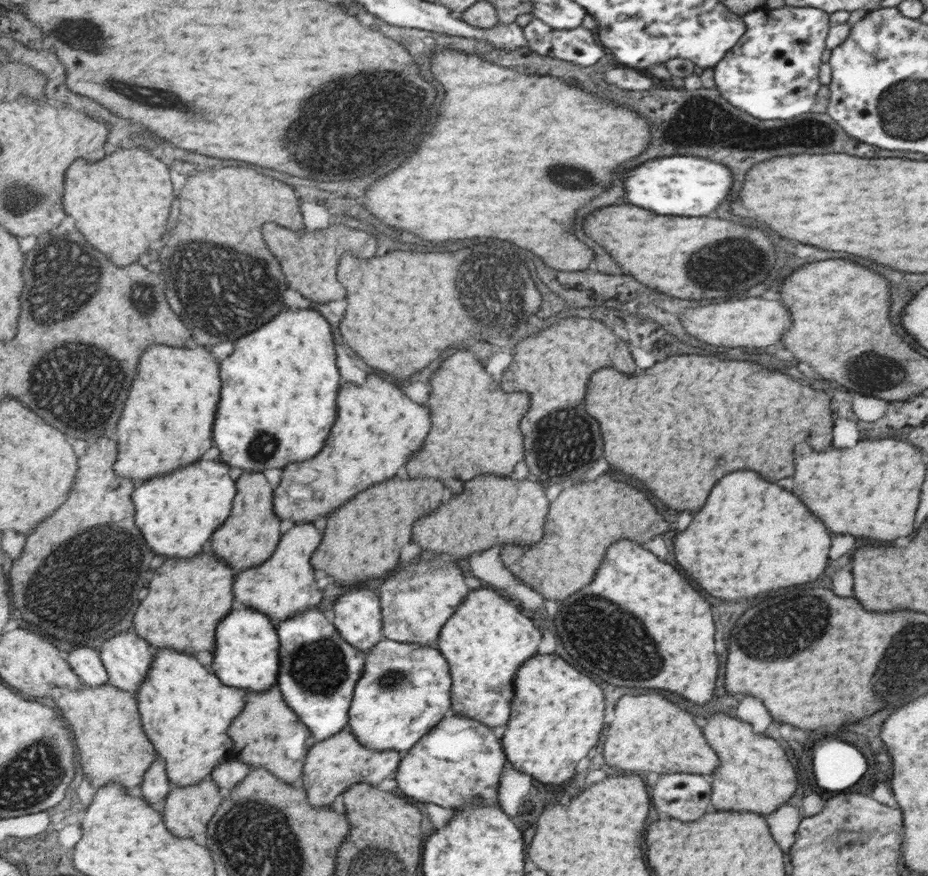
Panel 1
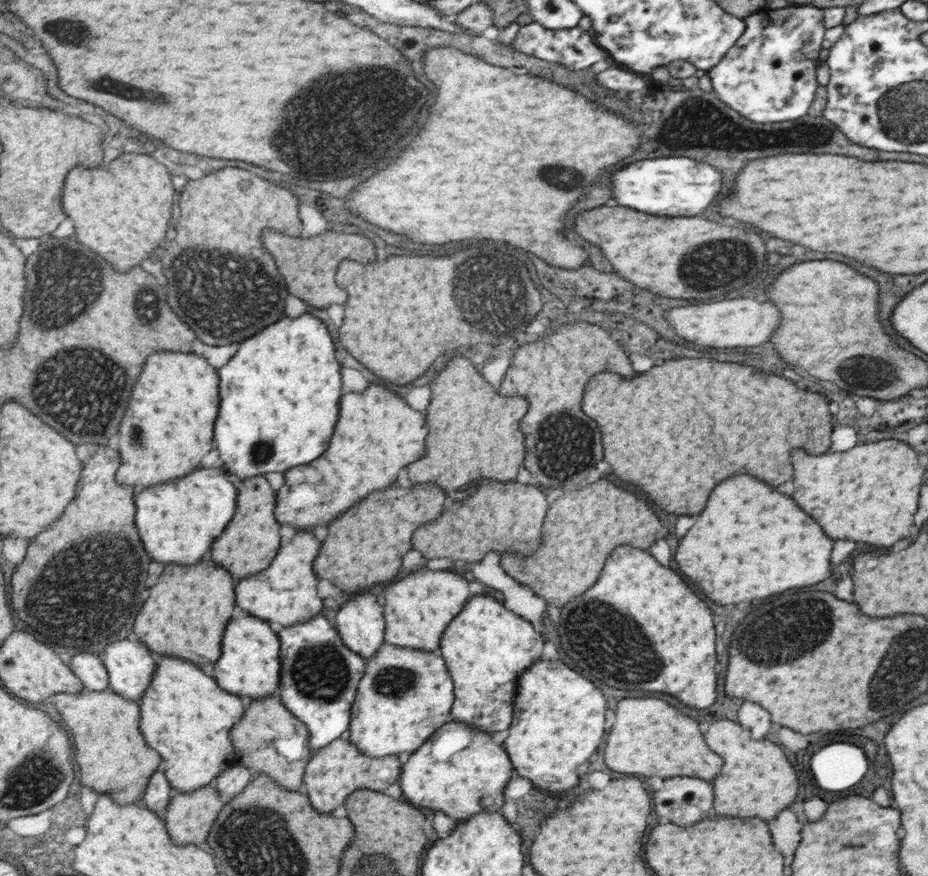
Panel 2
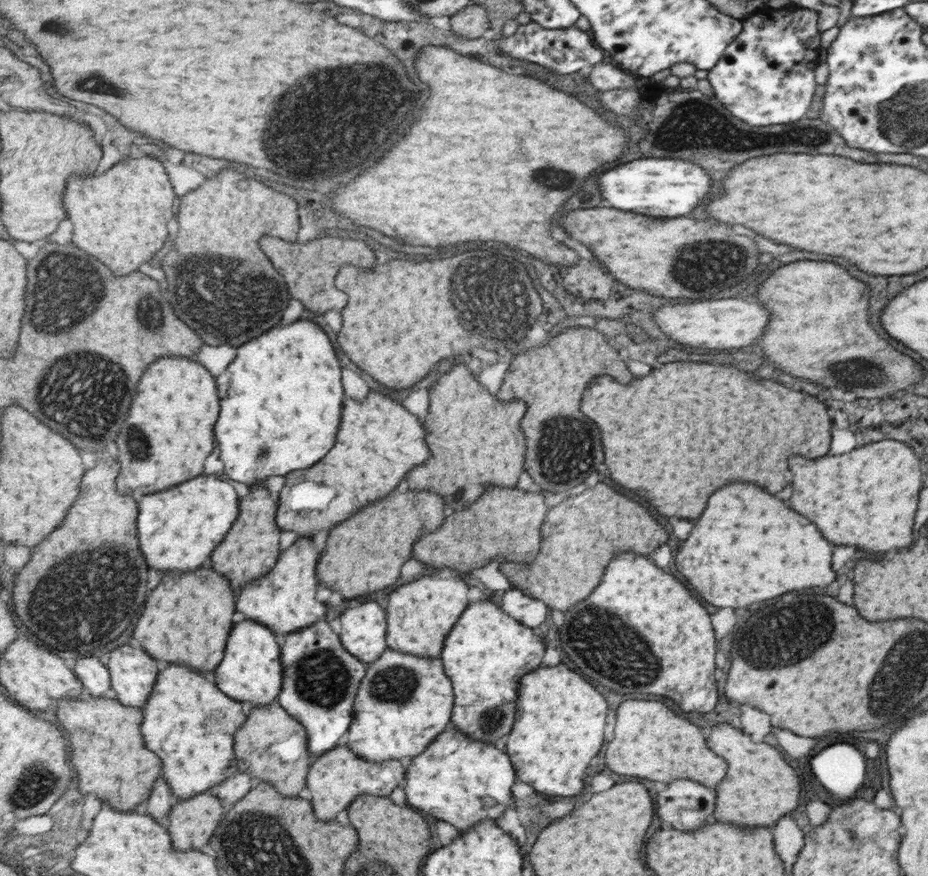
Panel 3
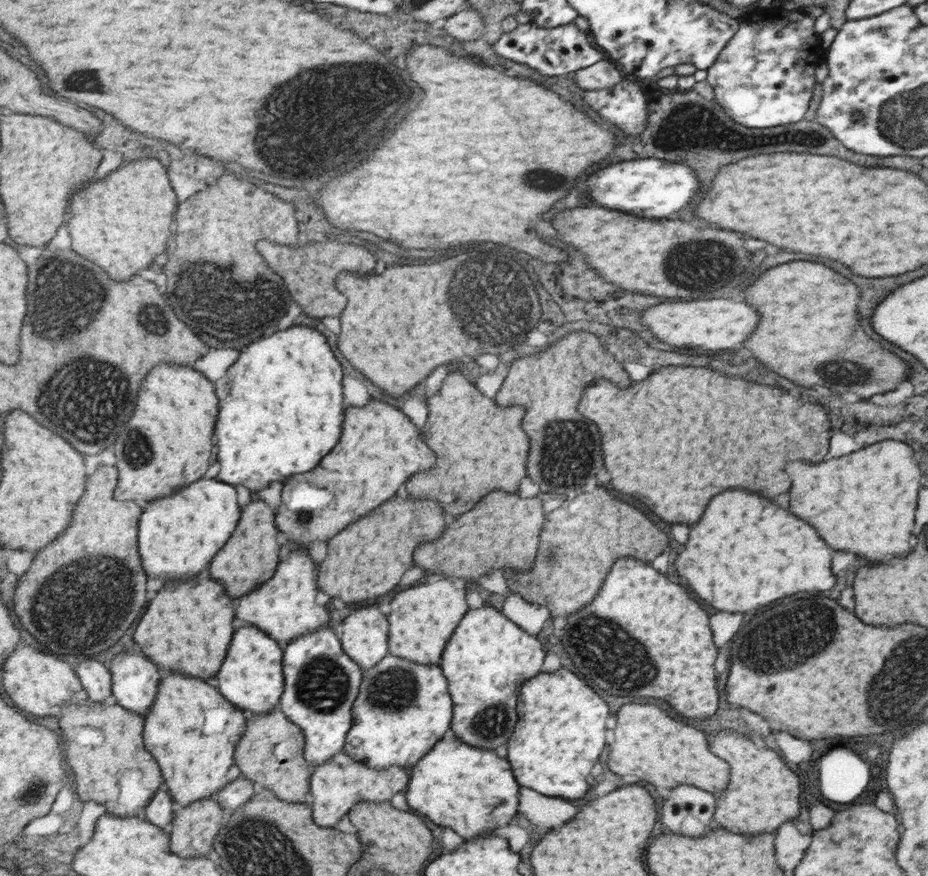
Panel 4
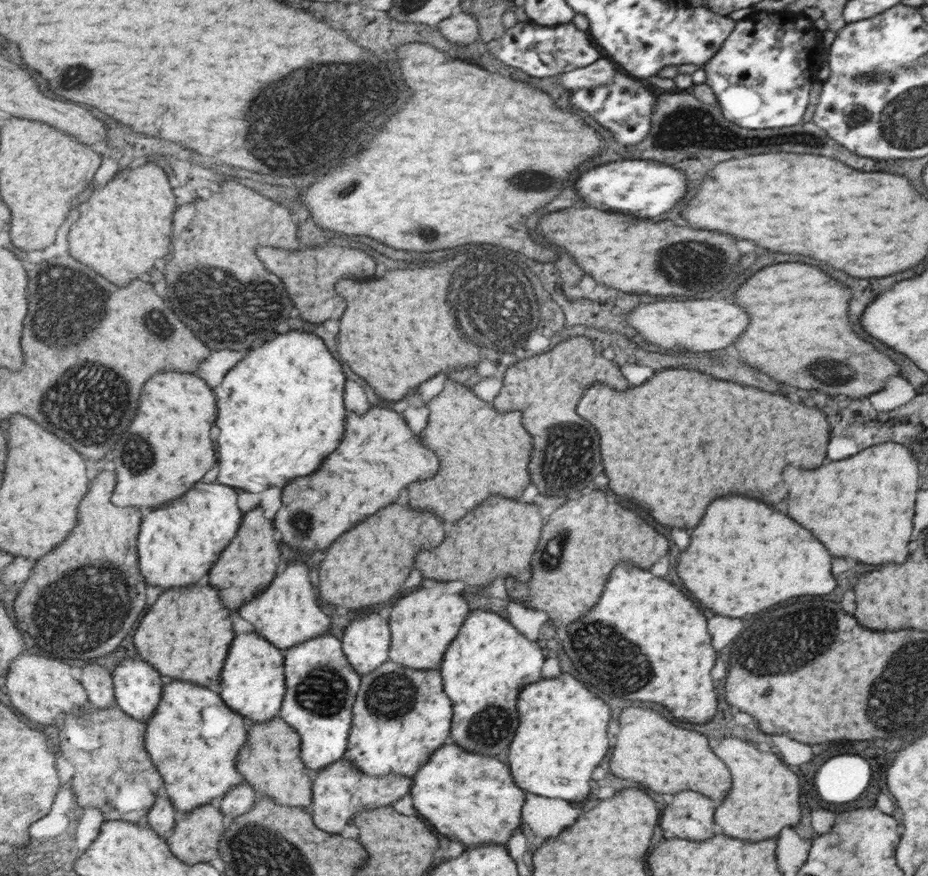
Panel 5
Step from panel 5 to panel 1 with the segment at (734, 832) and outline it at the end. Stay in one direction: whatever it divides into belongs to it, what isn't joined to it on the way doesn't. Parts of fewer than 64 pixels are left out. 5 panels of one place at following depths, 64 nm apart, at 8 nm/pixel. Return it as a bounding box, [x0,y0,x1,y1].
[704,714,798,816]

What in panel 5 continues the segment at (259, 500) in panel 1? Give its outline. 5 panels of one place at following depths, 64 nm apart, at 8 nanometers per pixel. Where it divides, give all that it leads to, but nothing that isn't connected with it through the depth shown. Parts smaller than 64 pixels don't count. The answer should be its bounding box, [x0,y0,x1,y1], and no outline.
[210,506,282,612]

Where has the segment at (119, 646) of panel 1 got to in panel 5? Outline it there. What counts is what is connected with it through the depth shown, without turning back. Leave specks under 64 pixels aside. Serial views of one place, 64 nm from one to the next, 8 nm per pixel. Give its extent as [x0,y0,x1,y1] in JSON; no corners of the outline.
[115,660,164,723]

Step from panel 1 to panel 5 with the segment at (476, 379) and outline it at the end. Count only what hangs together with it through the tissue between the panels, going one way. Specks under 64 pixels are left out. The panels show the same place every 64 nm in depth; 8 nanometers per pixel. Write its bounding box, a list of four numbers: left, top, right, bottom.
[410,380,532,522]

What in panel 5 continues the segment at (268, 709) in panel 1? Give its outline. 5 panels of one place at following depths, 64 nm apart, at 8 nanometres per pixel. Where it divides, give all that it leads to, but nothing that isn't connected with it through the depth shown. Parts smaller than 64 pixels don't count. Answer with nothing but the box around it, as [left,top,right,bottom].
[238,715,315,809]

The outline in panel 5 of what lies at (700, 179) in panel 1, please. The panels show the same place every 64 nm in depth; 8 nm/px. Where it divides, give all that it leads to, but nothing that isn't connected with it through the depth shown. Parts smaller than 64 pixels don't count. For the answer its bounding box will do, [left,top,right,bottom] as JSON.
[574,160,686,218]

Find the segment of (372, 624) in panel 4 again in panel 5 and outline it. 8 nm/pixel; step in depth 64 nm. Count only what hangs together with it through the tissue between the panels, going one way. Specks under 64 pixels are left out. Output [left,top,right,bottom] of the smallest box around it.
[344,614,390,675]

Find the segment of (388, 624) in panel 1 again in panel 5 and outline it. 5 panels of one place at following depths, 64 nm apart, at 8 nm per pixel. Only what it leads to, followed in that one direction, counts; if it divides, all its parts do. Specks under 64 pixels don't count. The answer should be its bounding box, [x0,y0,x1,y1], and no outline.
[388,584,472,670]

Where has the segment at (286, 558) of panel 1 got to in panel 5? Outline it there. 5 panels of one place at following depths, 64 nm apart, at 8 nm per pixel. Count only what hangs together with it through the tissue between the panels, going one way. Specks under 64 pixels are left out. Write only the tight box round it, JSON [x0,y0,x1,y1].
[242,562,332,651]

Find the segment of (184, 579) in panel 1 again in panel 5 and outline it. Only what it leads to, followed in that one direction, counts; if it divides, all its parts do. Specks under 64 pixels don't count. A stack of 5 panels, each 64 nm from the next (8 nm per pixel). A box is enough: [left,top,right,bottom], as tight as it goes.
[136,586,236,686]

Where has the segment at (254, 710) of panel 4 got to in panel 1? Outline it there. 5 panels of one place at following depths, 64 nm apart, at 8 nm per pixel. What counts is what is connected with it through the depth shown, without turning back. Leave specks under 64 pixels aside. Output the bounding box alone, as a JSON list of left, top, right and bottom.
[216,608,281,691]

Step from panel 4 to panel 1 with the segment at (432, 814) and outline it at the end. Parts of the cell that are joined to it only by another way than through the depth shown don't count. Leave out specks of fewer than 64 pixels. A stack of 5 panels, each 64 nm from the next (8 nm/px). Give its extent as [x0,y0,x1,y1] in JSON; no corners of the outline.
[394,713,507,811]

